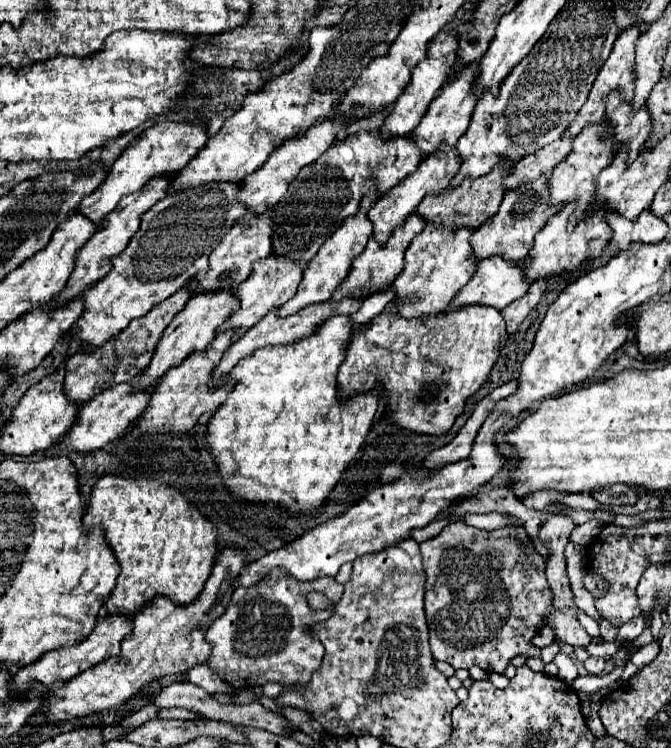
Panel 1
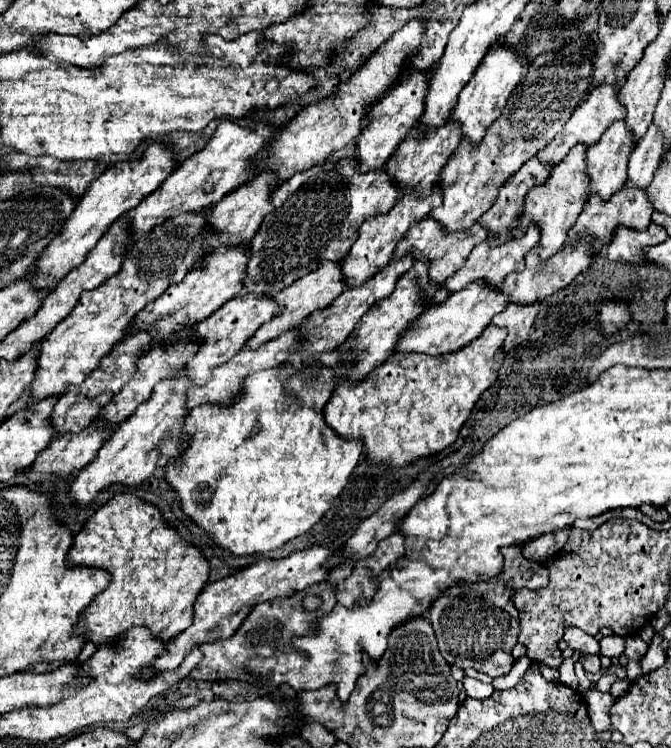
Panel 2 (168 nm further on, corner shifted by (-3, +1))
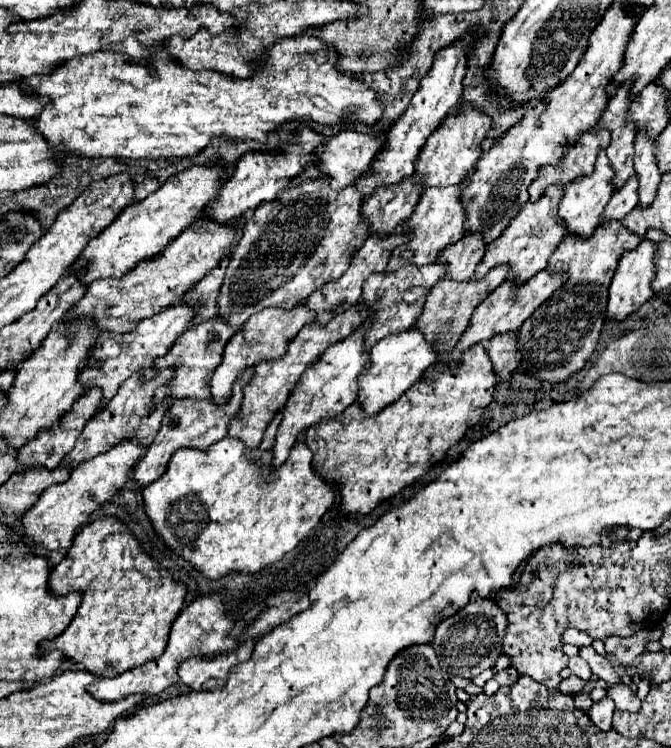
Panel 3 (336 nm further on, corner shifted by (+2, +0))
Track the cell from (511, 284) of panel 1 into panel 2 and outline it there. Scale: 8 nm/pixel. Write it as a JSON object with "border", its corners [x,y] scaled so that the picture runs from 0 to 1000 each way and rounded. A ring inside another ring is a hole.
{"border":[[[706,376],[686,392],[671,394],[659,405],[647,405],[638,410],[620,429],[614,429],[614,437],[605,440],[605,445],[596,448],[596,456],[590,459],[587,472],[632,472],[632,475],[665,475],[686,469],[686,464],[703,459],[733,429],[739,418],[748,418],[754,413],[754,397],[745,392],[745,386],[727,386],[724,378]]]}

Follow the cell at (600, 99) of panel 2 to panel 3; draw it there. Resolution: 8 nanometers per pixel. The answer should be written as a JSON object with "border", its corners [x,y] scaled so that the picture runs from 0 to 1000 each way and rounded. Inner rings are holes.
{"border":[[[881,171],[869,179],[863,179],[860,190],[845,195],[839,211],[833,219],[815,219],[803,225],[800,238],[788,249],[788,262],[791,267],[800,267],[803,259],[818,246],[836,246],[842,249],[845,243],[854,243],[866,233],[881,233],[890,211],[890,201],[902,198],[905,190],[911,187],[911,176],[905,171]]]}

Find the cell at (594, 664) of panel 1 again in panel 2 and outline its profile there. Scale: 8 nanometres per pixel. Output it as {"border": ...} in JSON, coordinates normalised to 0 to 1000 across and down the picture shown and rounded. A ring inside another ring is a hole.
{"border":[[[867,876],[864,886],[873,900],[882,900],[882,902],[894,900],[894,878],[891,876]]]}

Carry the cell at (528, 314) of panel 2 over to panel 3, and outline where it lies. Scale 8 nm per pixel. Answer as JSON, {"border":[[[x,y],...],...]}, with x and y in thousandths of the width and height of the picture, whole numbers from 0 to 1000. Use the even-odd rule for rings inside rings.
{"border":[[[770,444],[738,447],[729,455],[717,457],[732,476],[735,492],[747,508],[759,508],[762,497],[770,492],[773,484],[773,465],[770,465]]]}

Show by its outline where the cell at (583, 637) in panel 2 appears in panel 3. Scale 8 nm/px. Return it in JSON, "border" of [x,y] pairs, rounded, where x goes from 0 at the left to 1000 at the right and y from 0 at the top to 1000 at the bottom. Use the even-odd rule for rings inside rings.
{"border":[[[869,864],[869,866],[863,866],[863,877],[866,877],[869,882],[875,882],[875,888],[878,888],[881,896],[884,896],[884,901],[890,901],[890,904],[893,904],[896,909],[902,909],[905,914],[920,914],[920,912],[925,912],[923,904],[917,901],[917,896],[911,893],[911,888],[908,888],[896,874],[890,874],[884,864]]]}

